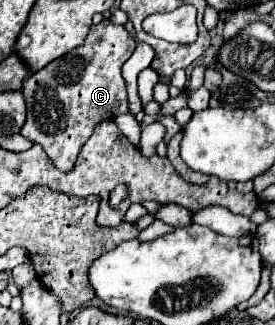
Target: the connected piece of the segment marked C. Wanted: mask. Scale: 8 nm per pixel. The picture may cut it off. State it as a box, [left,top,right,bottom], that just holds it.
[22,19,136,171]

